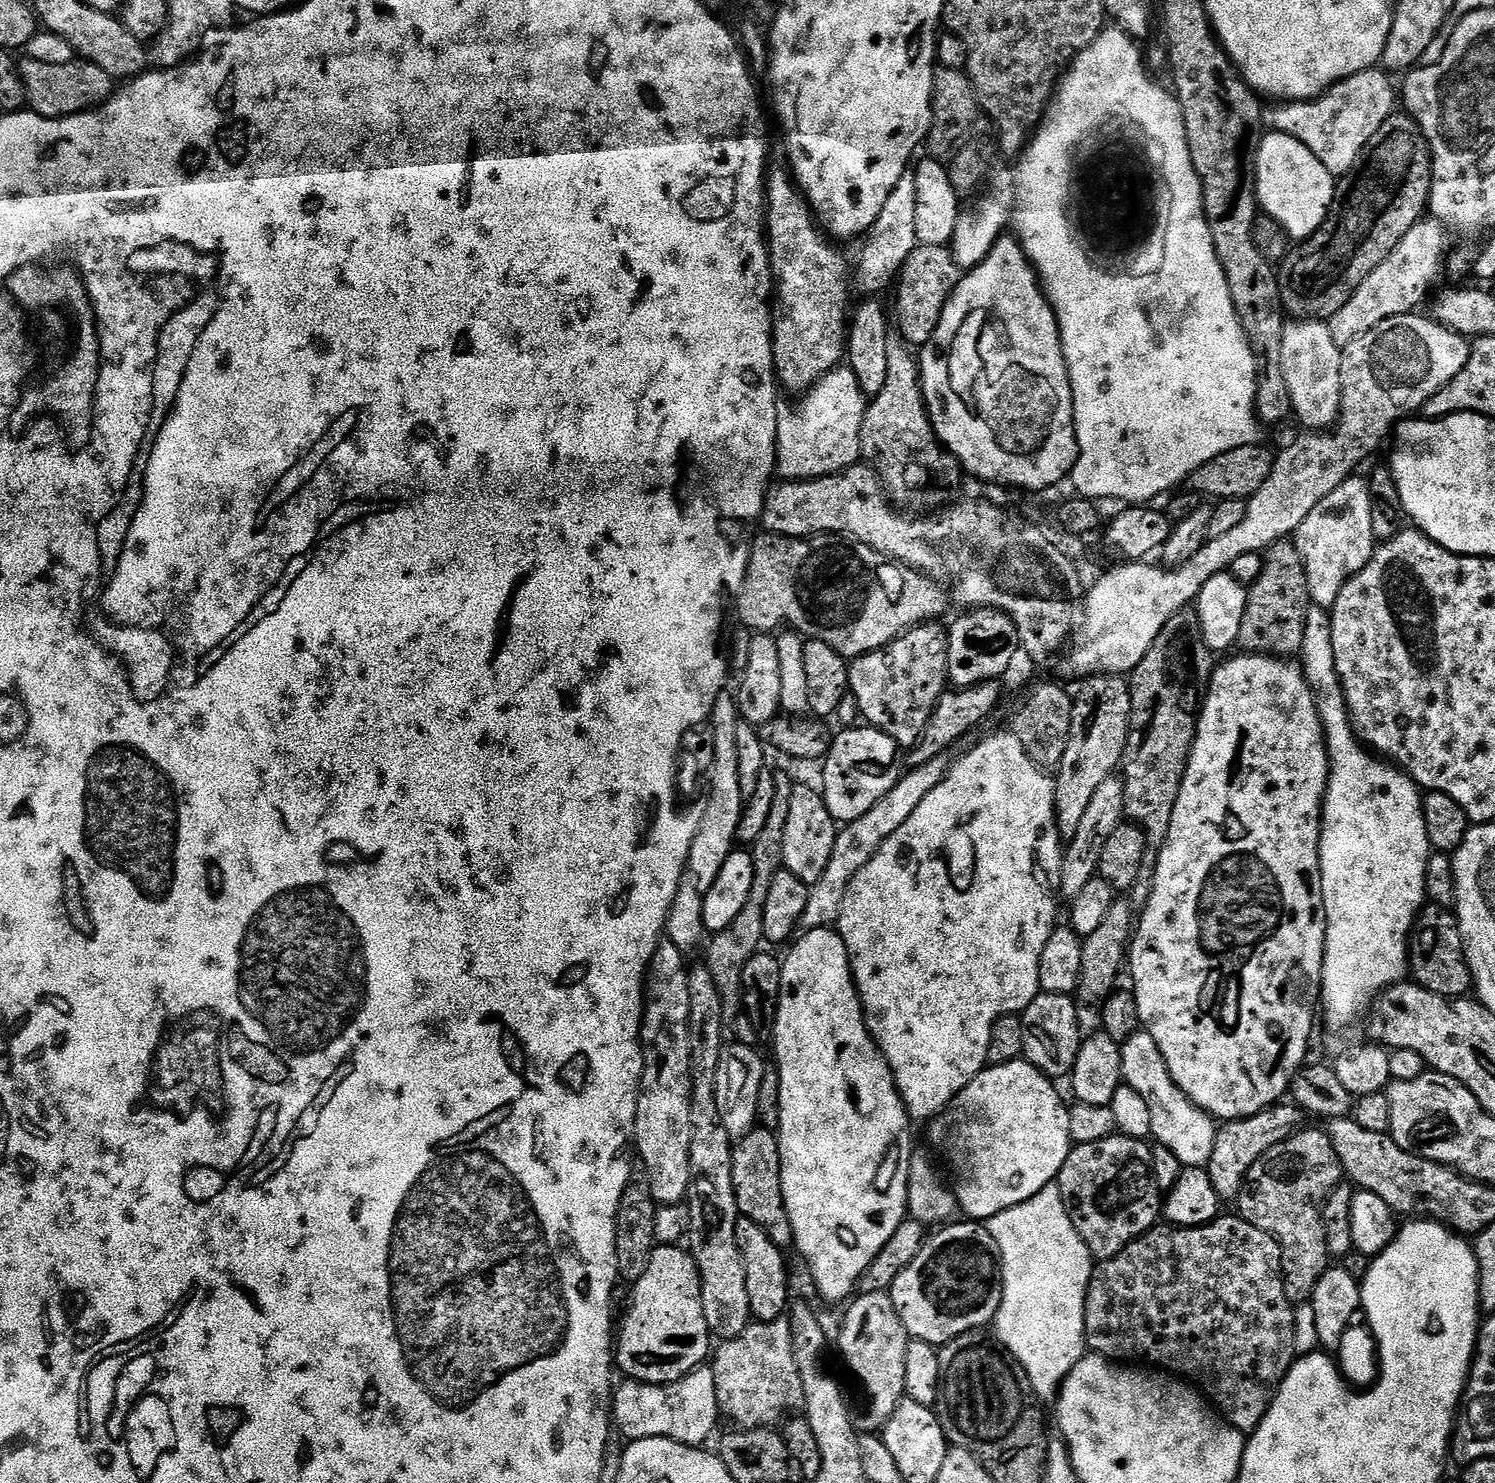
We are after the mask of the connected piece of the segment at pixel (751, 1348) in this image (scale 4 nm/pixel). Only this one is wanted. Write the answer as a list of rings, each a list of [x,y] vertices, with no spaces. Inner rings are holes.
[[[788,1318],[752,1322],[740,1336],[725,1339],[720,1345],[710,1367],[716,1378],[721,1413],[729,1412],[742,1426],[768,1426],[787,1408],[805,1403],[803,1376],[799,1373],[792,1323]]]

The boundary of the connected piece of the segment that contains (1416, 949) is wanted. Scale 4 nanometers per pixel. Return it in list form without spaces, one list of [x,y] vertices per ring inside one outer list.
[[[1428,902],[1421,907],[1408,941],[1410,972],[1415,983],[1443,996],[1460,998],[1473,987],[1472,971],[1468,969],[1468,957],[1459,923],[1445,905]]]

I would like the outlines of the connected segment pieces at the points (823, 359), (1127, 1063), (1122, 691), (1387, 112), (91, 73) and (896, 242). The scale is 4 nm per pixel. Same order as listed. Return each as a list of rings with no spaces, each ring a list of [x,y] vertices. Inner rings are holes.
[[[784,162],[775,164],[766,172],[766,235],[778,281],[778,319],[772,333],[772,353],[783,389],[785,386],[790,392],[806,394],[843,361],[840,359],[844,346],[849,343],[850,260],[848,264],[847,258],[831,244],[833,241],[816,229],[814,209],[801,192],[791,167]]]
[[[1137,1030],[1123,1041],[1120,1049],[1122,1054],[1122,1080],[1145,1099],[1150,1108],[1152,1119],[1151,1135],[1164,1148],[1169,1148],[1184,1166],[1207,1165],[1210,1154],[1214,1150],[1214,1138],[1218,1124],[1214,1117],[1204,1108],[1193,1102],[1176,1084],[1158,1050],[1158,1042],[1149,1032]]]
[[[1093,674],[1079,684],[1072,701],[1070,738],[1054,772],[1056,819],[1064,830],[1076,829],[1086,814],[1086,806],[1090,806],[1090,798],[1094,798],[1094,790],[1121,767],[1132,713],[1132,689],[1123,675]]]
[[[1367,68],[1365,72],[1339,80],[1327,92],[1312,100],[1277,103],[1272,112],[1271,127],[1305,144],[1333,177],[1345,176],[1358,162],[1366,142],[1378,134],[1378,126],[1382,126],[1382,122],[1397,111],[1398,88],[1392,85],[1391,78],[1387,71]]]
[[[28,58],[19,65],[19,70],[27,103],[31,111],[40,116],[72,116],[75,112],[87,112],[88,109],[104,103],[114,91],[113,76],[106,74],[102,66],[83,58],[62,65]]]
[[[904,175],[890,190],[890,198],[886,198],[886,206],[882,206],[882,214],[878,214],[878,222],[874,222],[870,235],[863,241],[864,249],[860,252],[860,261],[854,264],[854,284],[864,291],[864,294],[880,294],[888,283],[897,279],[898,273],[904,267],[906,258],[916,245],[918,238],[918,186],[916,177]],[[868,240],[868,241],[867,241]]]

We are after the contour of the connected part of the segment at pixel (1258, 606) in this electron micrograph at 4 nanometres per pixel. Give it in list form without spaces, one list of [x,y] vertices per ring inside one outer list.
[[[1291,539],[1277,540],[1263,553],[1262,574],[1248,588],[1239,647],[1258,654],[1296,654],[1304,641],[1310,607],[1304,559]]]

